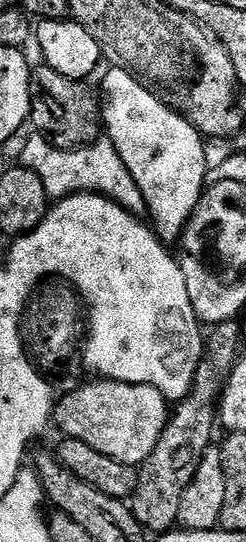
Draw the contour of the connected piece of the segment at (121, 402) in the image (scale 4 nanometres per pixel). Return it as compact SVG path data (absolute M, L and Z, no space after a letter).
M92 380L77 390L72 390L64 399L54 406L54 422L60 425L61 435L80 440L94 448L95 452L104 453L124 465L139 467L154 452L158 440L168 423L170 413L169 399L165 398L158 388L142 384L126 384L125 382L109 382L107 380Z

